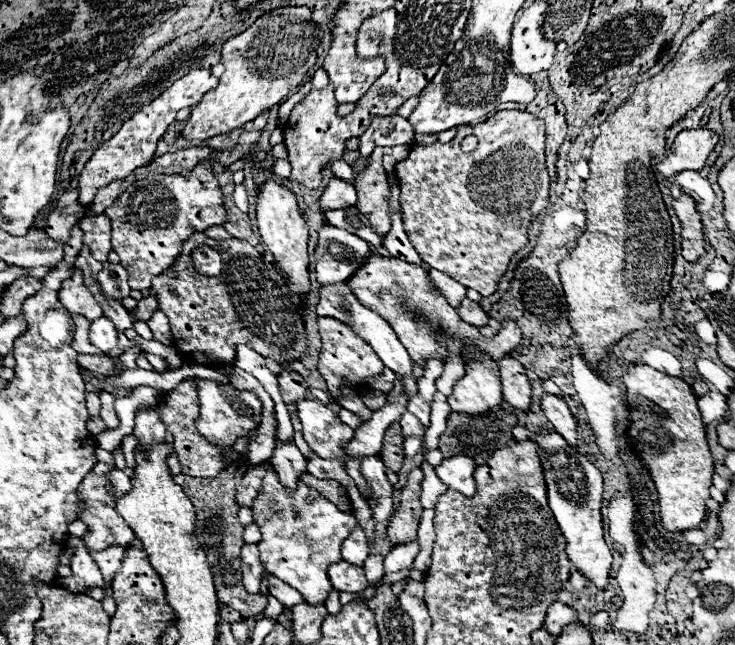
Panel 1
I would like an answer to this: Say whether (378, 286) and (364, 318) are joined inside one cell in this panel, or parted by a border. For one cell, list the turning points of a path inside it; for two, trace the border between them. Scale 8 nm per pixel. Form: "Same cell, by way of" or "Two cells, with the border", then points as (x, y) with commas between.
Two cells, with the border (346, 282), (352, 293), (356, 296), (356, 299), (364, 307), (378, 313), (394, 329), (400, 343), (408, 351), (408, 355), (412, 358), (415, 366)

